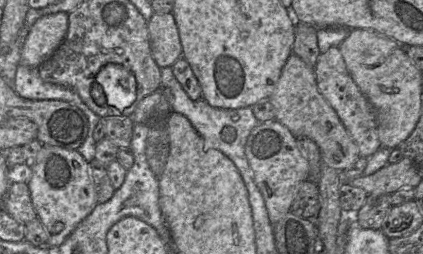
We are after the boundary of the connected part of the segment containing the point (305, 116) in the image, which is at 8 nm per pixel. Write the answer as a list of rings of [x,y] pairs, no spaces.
[[[292,53],[287,59],[276,88],[270,97],[275,109],[274,120],[286,126],[297,138],[307,137],[320,149],[322,162],[343,171],[360,157],[359,149],[339,116],[319,92],[313,67]]]

